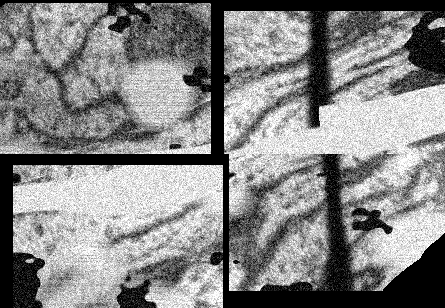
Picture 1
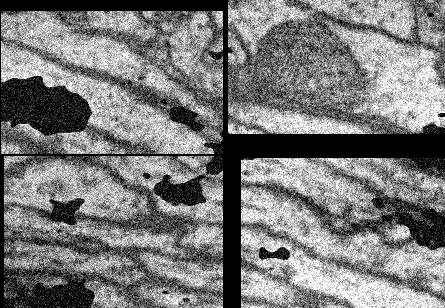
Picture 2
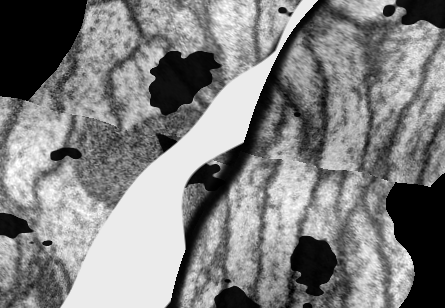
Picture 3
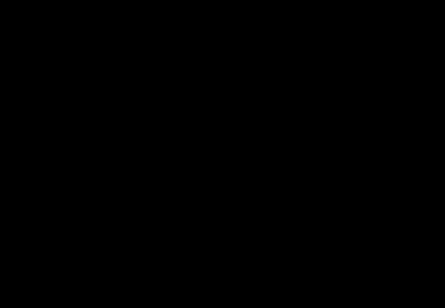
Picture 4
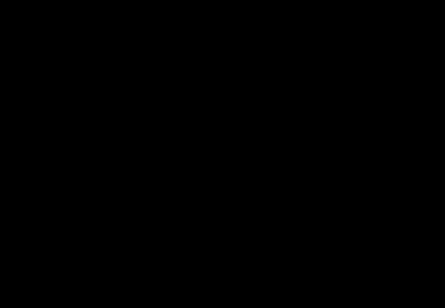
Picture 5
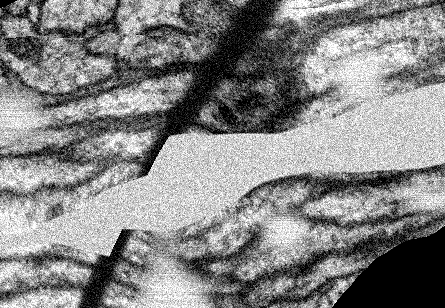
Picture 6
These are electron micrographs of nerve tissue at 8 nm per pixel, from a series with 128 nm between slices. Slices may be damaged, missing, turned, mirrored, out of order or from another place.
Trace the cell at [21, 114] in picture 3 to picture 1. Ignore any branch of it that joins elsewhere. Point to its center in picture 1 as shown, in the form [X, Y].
[63, 22]

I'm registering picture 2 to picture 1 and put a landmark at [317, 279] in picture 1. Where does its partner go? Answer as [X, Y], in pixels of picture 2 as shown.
[201, 265]

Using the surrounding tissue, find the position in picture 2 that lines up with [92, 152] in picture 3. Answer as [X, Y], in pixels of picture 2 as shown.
[340, 51]

